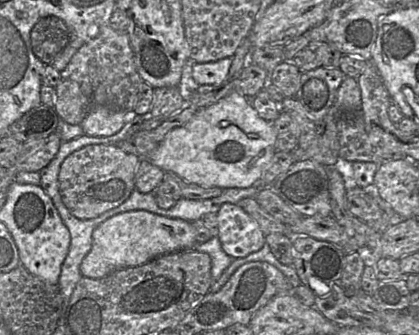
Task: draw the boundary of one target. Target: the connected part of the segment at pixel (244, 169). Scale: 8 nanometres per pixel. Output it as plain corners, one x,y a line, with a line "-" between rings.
232,92
218,102
199,109
184,125
169,131
148,161
164,172
174,173
204,188
248,188
259,184
259,179
276,151
275,141
275,131
270,123
259,117
245,96

